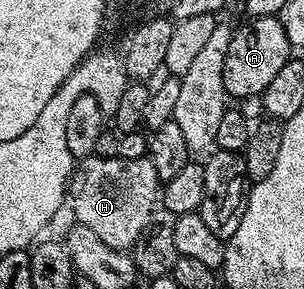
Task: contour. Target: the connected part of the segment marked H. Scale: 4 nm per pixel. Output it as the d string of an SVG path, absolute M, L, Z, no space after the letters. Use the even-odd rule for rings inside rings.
M148 156L139 160L127 160L126 158L82 158L76 163L75 169L69 179L67 187L67 202L71 207L73 205L73 214L78 223L87 228L91 228L91 232L95 232L95 236L99 236L99 240L103 240L103 244L111 244L111 248L116 250L128 251L135 244L135 240L139 240L139 232L143 232L143 228L147 228L147 220L153 215L155 207L159 202L159 183L157 173L151 164ZM105 176L111 176L111 180L105 184Z

